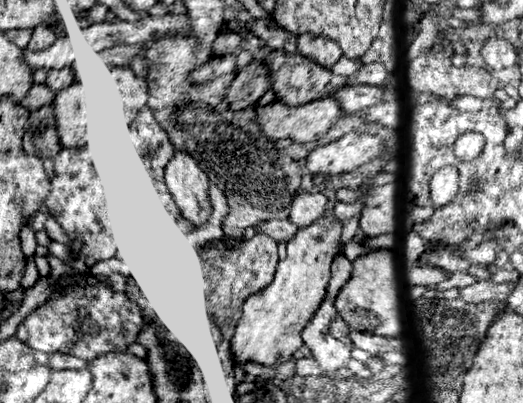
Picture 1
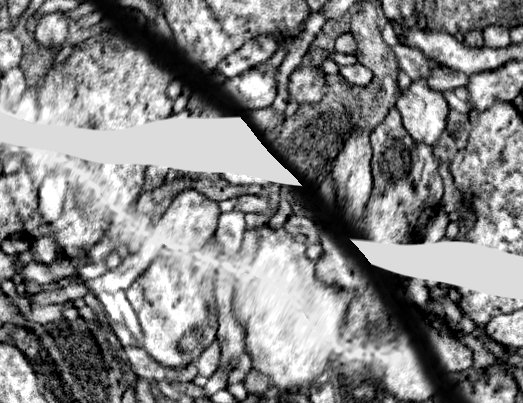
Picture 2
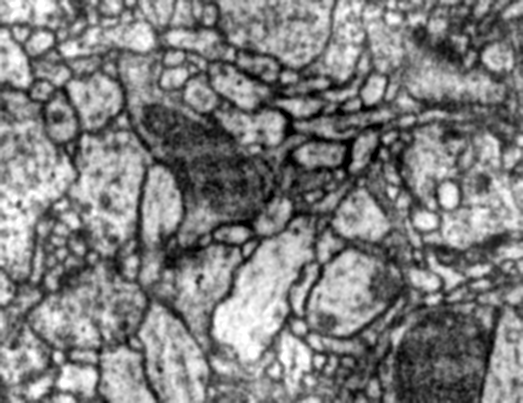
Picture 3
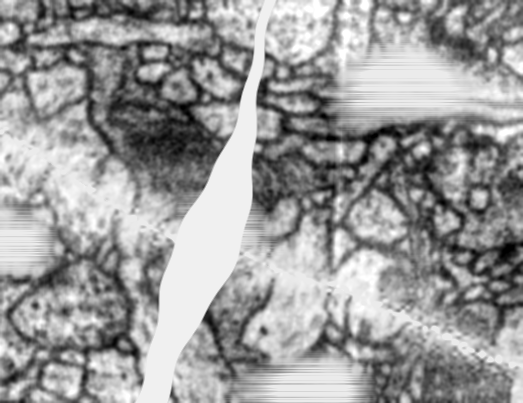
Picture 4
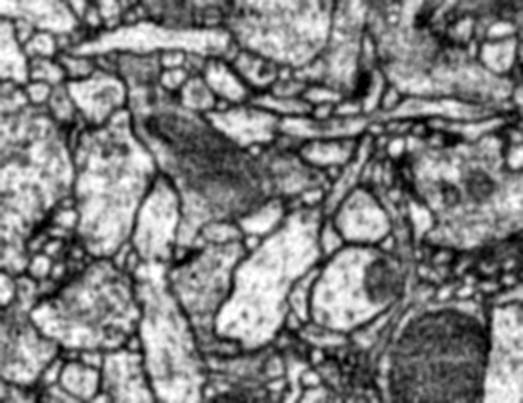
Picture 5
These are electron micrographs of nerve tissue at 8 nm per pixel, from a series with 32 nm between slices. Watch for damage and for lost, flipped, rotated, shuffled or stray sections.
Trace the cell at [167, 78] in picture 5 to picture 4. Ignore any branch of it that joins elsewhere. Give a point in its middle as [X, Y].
[151, 73]

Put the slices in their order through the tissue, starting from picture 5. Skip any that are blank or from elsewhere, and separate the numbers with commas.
5, 4, 3, 1, 2

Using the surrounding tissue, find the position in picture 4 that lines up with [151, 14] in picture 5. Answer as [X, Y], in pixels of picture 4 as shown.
[131, 7]

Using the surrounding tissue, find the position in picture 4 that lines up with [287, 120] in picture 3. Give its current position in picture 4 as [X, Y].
[287, 117]

